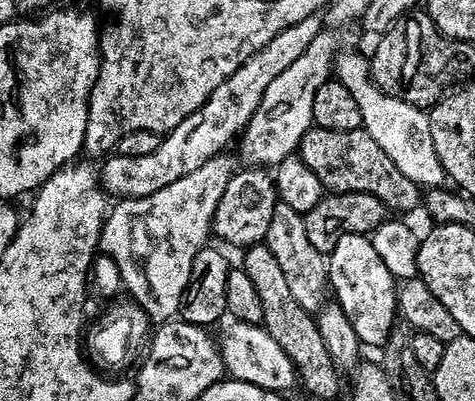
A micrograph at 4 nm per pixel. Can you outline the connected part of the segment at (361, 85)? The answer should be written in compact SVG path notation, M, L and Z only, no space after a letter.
M338 52L333 65L333 75L352 93L352 98L360 106L362 127L365 128L376 146L396 162L396 167L404 178L412 178L412 182L426 188L437 188L447 183L448 177L444 166L440 166L440 158L436 158L436 146L432 146L432 126L430 113L425 108L417 108L392 94L384 94L374 85L370 76L370 62L365 55L358 52Z

